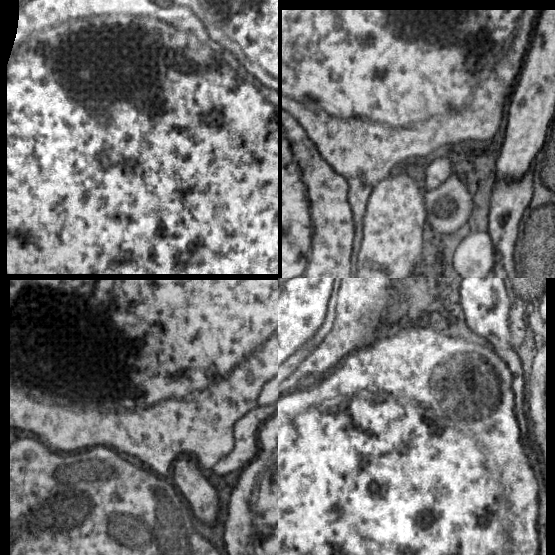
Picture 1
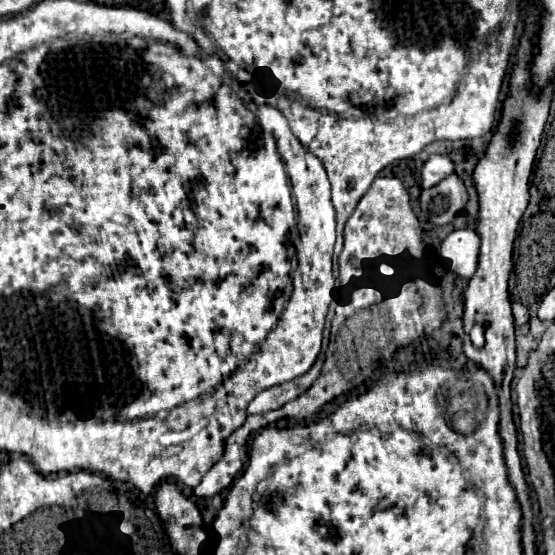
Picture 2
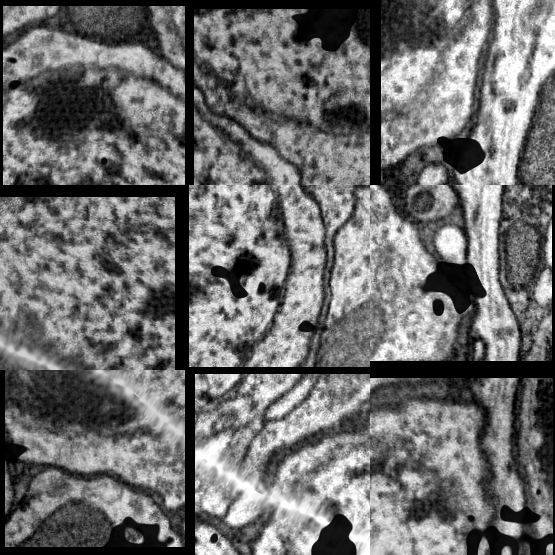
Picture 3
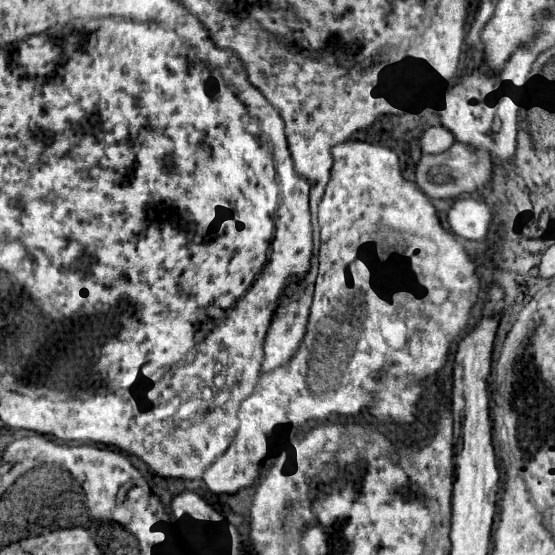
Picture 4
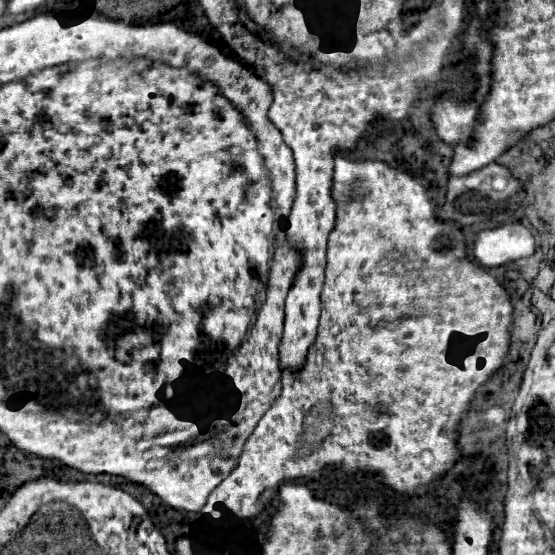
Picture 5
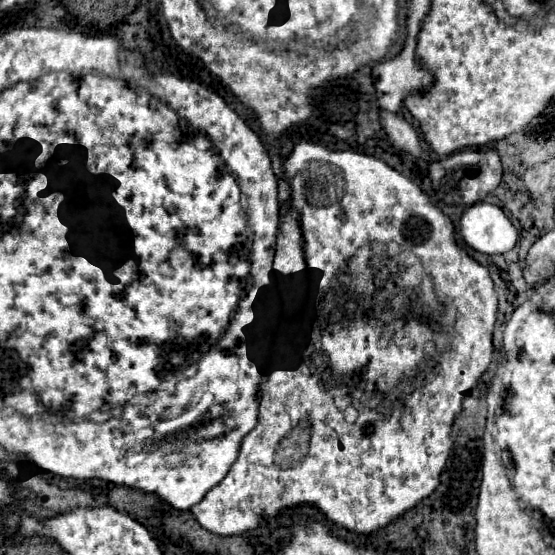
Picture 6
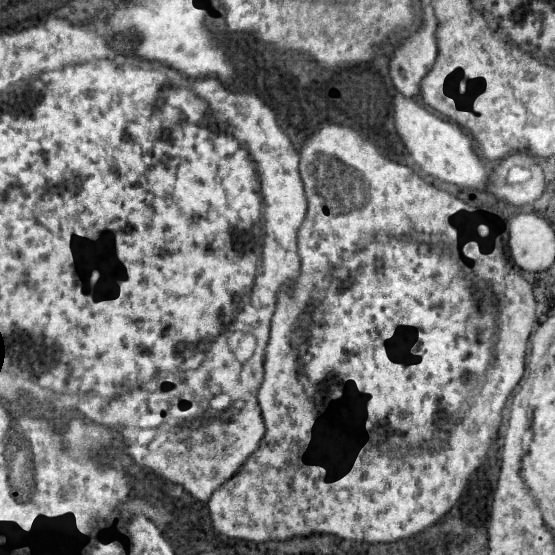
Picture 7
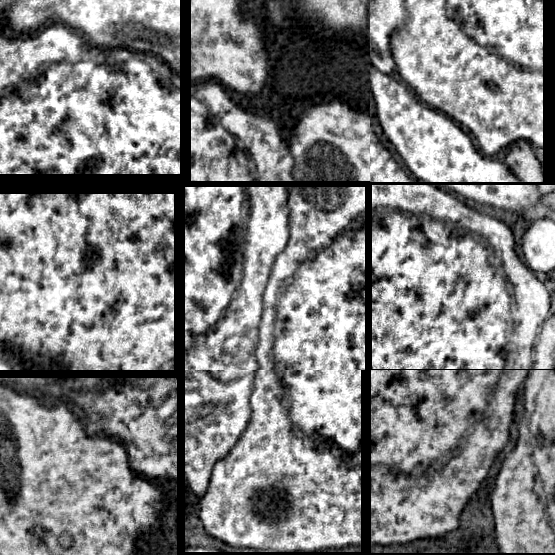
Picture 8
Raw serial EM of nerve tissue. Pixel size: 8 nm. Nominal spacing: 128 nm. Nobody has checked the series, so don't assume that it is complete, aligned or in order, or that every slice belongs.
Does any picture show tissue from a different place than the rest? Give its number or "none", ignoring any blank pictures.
none

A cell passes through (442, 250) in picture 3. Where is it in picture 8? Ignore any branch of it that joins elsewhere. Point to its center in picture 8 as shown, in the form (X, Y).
(546, 244)

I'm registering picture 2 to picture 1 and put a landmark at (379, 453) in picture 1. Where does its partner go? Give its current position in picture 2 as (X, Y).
(380, 472)

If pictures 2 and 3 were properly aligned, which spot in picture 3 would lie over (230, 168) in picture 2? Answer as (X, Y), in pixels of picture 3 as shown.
(224, 194)

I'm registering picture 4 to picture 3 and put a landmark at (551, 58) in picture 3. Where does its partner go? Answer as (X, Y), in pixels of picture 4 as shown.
(540, 36)

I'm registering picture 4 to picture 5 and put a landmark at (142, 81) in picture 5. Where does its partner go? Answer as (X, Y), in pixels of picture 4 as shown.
(121, 47)

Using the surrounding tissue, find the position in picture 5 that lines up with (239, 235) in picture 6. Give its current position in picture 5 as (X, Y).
(252, 217)

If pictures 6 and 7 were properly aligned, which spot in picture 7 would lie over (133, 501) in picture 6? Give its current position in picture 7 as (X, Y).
(149, 493)

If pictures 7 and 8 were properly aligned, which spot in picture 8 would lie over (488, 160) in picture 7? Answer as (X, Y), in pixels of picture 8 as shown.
(475, 156)

